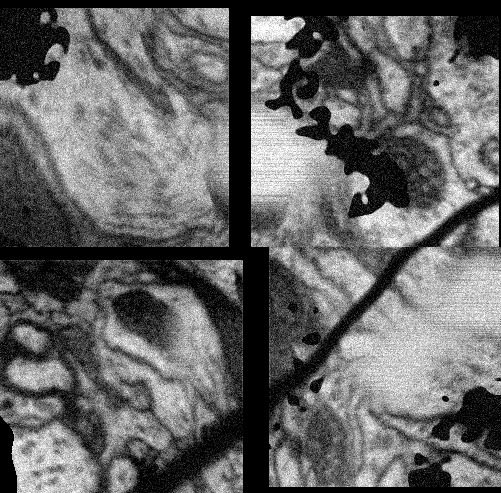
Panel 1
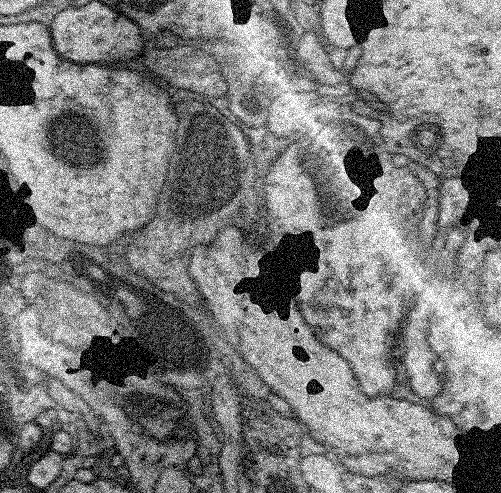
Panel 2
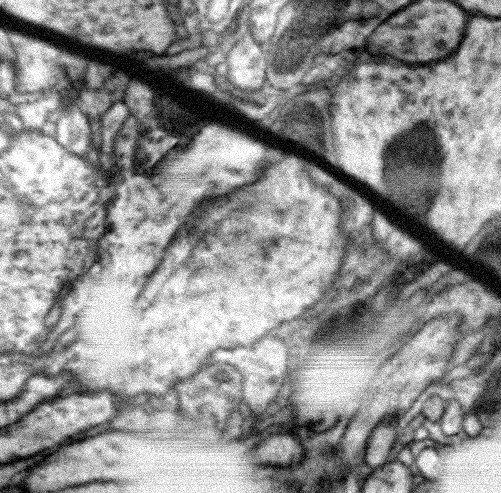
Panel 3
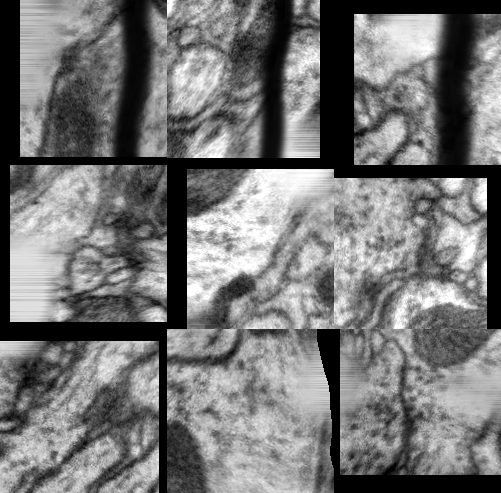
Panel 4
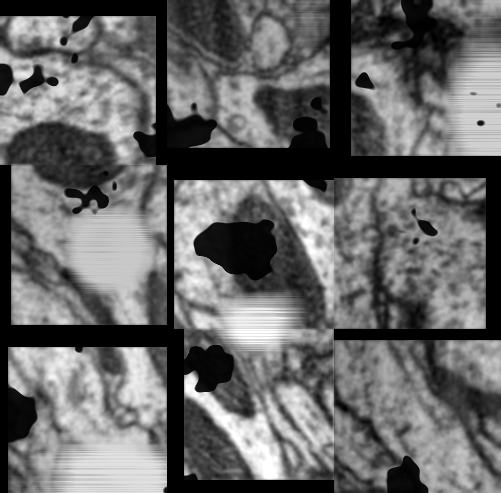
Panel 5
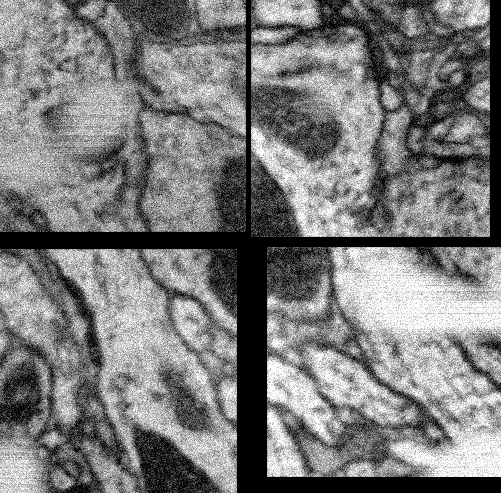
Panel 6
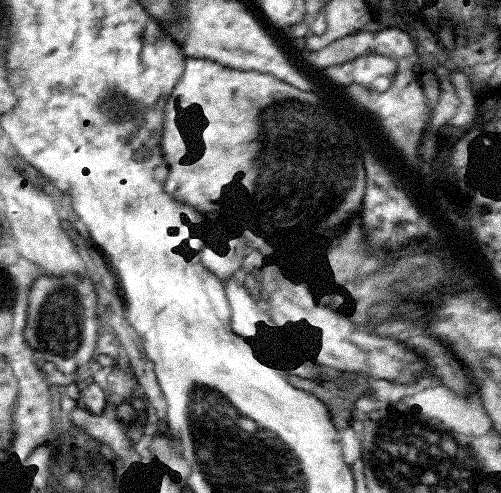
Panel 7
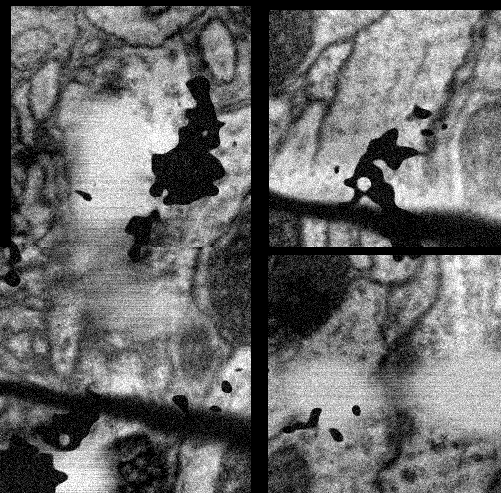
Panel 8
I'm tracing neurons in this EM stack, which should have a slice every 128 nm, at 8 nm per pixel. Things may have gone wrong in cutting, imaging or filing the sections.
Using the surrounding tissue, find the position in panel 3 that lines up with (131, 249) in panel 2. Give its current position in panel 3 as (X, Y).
(382, 231)

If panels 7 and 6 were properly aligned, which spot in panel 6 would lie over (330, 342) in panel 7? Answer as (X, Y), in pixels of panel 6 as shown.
(326, 369)

